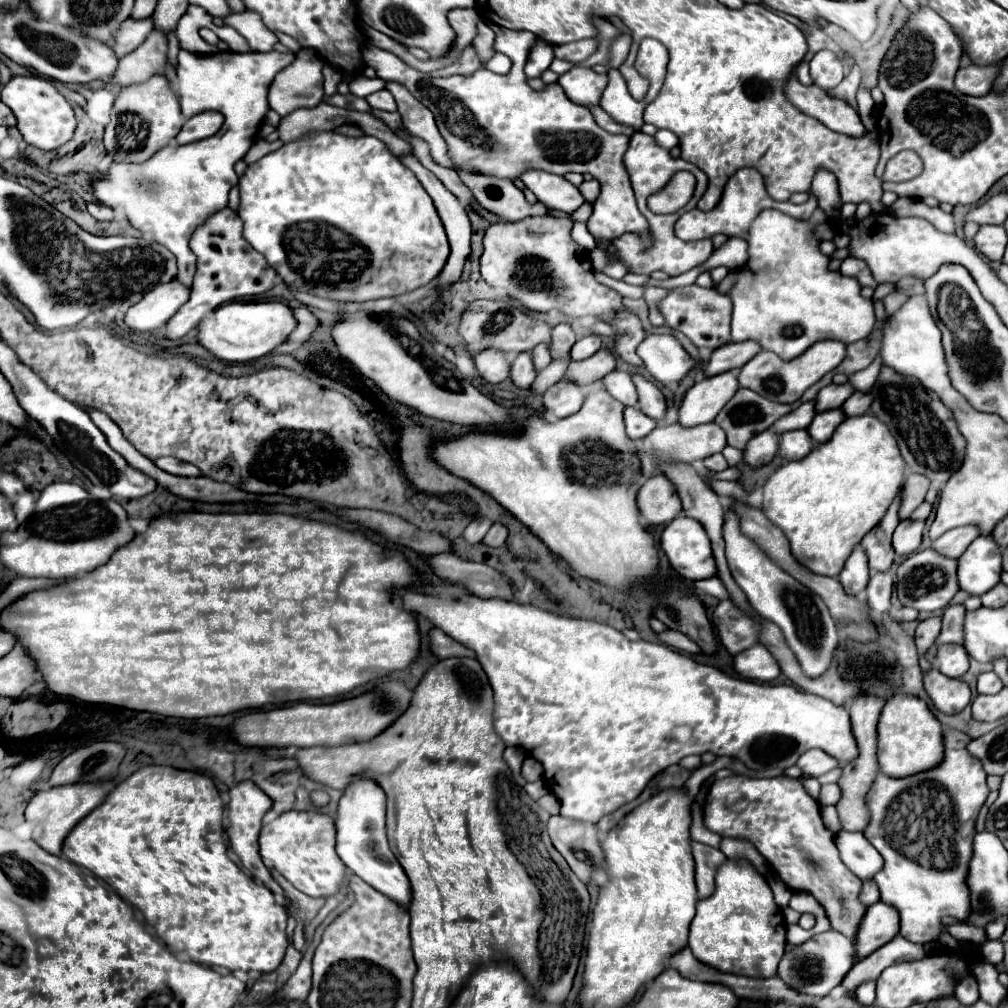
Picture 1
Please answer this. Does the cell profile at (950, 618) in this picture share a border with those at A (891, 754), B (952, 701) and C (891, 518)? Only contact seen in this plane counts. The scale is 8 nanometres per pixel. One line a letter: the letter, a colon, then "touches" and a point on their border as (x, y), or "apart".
A: apart
B: apart
C: apart

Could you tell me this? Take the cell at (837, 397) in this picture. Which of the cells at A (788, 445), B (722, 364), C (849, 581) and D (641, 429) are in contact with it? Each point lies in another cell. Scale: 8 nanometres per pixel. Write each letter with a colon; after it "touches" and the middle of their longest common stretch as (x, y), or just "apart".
A: apart
B: apart
C: apart
D: apart

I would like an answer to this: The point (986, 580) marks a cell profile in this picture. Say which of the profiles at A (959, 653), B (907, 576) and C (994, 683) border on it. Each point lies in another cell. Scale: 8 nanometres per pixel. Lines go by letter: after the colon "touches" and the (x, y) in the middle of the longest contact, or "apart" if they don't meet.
A: apart
B: touches (957, 575)
C: apart

